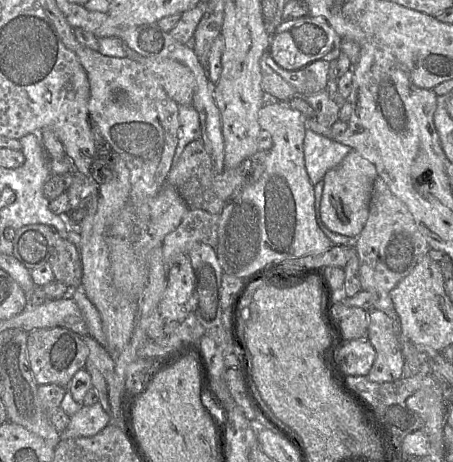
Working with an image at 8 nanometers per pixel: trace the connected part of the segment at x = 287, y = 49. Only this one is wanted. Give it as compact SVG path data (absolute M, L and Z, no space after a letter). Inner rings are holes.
M290 30L272 35L269 53L281 68L286 70L301 69L317 60L322 60L325 54L308 55L301 52L291 35Z

